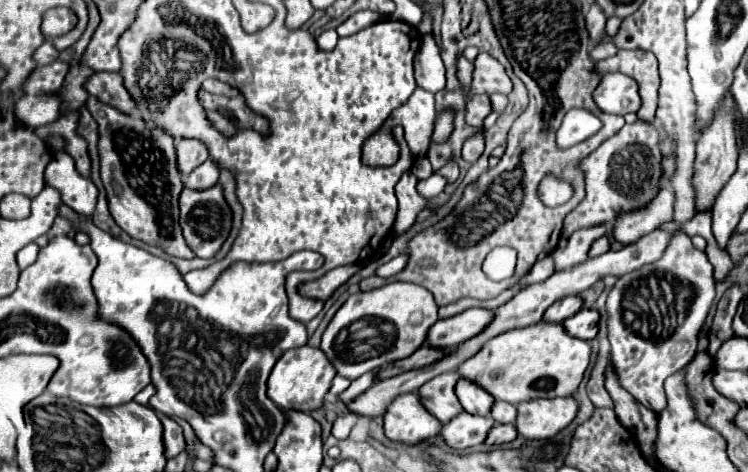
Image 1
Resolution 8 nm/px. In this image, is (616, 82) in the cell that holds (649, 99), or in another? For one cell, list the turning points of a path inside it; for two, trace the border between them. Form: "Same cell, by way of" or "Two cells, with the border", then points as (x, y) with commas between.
Two cells, with the border (602, 77), (608, 73), (620, 72), (636, 80), (641, 99), (640, 108), (636, 114)

